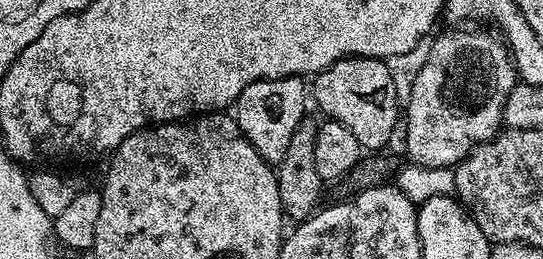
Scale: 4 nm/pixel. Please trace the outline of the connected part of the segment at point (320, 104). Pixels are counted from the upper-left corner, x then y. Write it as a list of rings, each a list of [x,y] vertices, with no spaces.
[[[344,58],[340,62],[335,62],[330,68],[326,68],[322,73],[315,75],[313,84],[310,86],[310,94],[316,97],[316,106],[324,113],[325,119],[342,124],[354,132],[354,140],[365,151],[380,150],[392,138],[392,133],[396,130],[396,117],[401,117],[402,102],[396,97],[394,80],[391,78],[390,68],[387,61],[379,58]]]

